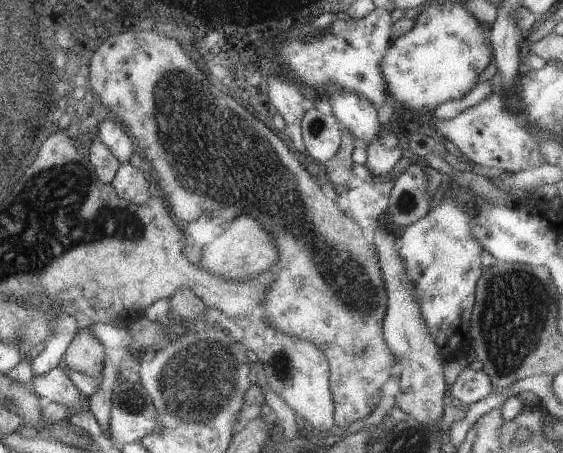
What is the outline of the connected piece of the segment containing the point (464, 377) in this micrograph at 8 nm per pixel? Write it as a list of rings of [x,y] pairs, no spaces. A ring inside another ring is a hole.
[[[469,365],[458,376],[456,382],[449,388],[452,396],[458,398],[462,407],[470,407],[471,404],[489,398],[492,391],[490,376],[477,365]]]

